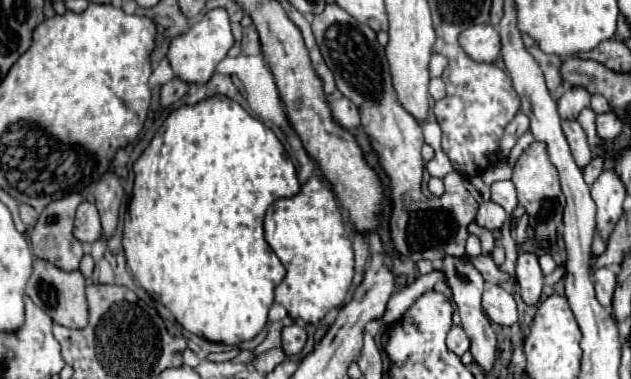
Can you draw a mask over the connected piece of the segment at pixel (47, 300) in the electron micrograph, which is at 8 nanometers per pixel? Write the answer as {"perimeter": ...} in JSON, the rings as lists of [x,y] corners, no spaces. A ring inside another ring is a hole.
{"perimeter":[[[35,258],[33,274],[27,282],[25,292],[41,310],[45,310],[51,316],[55,324],[61,324],[67,328],[85,328],[89,314],[87,314],[87,302],[85,302],[85,276],[79,270],[65,272],[55,264],[49,264],[47,260]]]}

